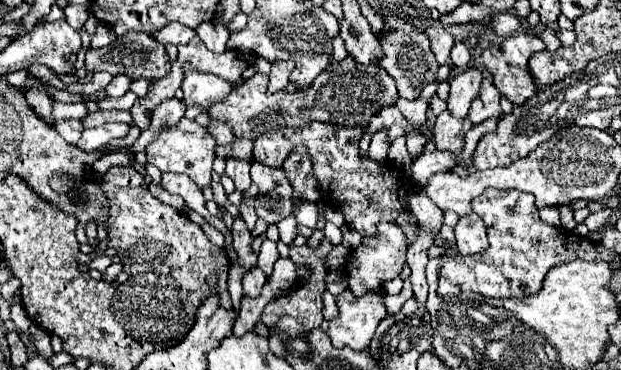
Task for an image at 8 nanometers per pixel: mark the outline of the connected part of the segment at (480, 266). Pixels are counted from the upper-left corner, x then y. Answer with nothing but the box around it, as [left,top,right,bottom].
[440,189,594,299]

